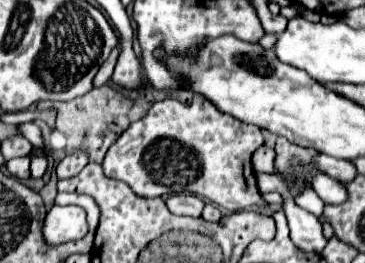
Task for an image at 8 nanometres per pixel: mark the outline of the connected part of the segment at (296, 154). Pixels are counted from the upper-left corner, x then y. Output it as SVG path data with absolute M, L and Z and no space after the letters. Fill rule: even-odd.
M278 137L276 141L276 159L274 167L280 173L282 181L286 183L288 191L292 195L300 195L304 187L312 187L312 181L316 175L320 175L320 169L316 167L318 151L300 147L294 143L288 143L288 139Z

